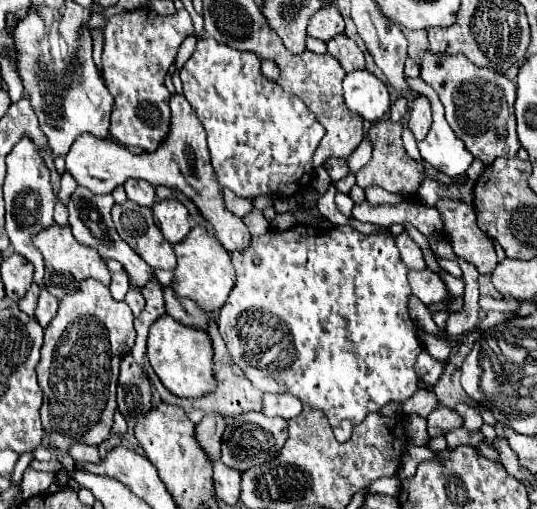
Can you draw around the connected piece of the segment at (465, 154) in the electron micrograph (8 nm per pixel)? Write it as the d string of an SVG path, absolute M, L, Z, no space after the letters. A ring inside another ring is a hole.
M421 77L407 78L407 84L431 102L433 126L427 138L417 142L423 160L451 178L465 174L473 162L473 156L469 154L469 150L465 150L463 142L449 128L438 94Z

